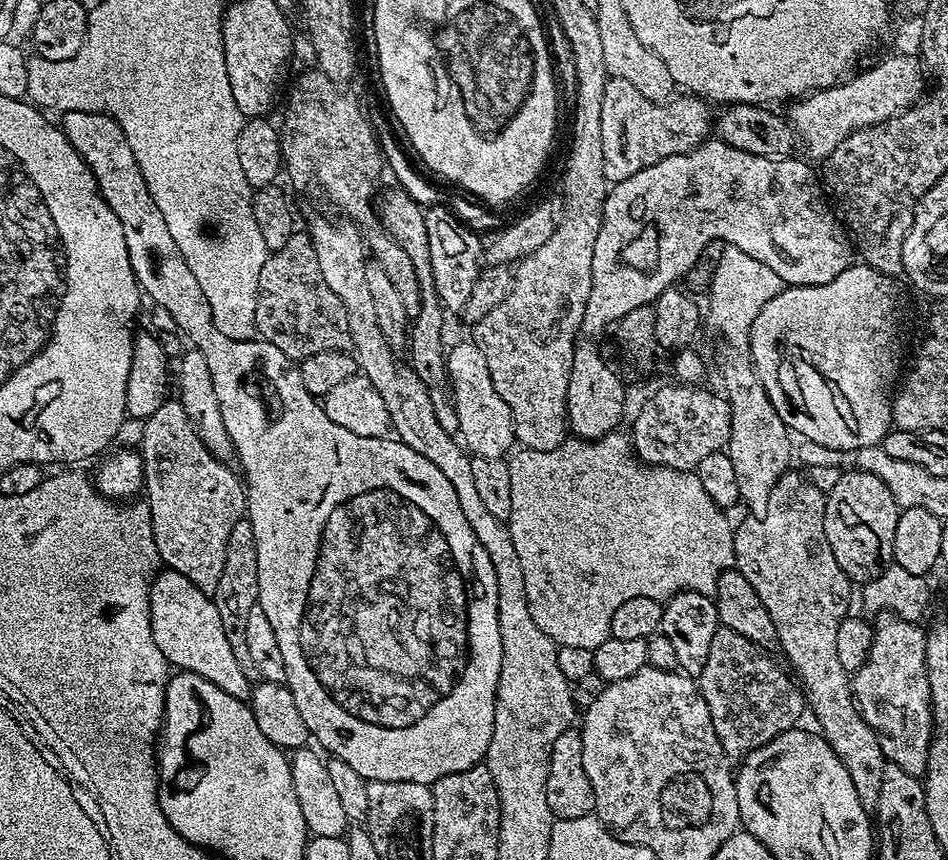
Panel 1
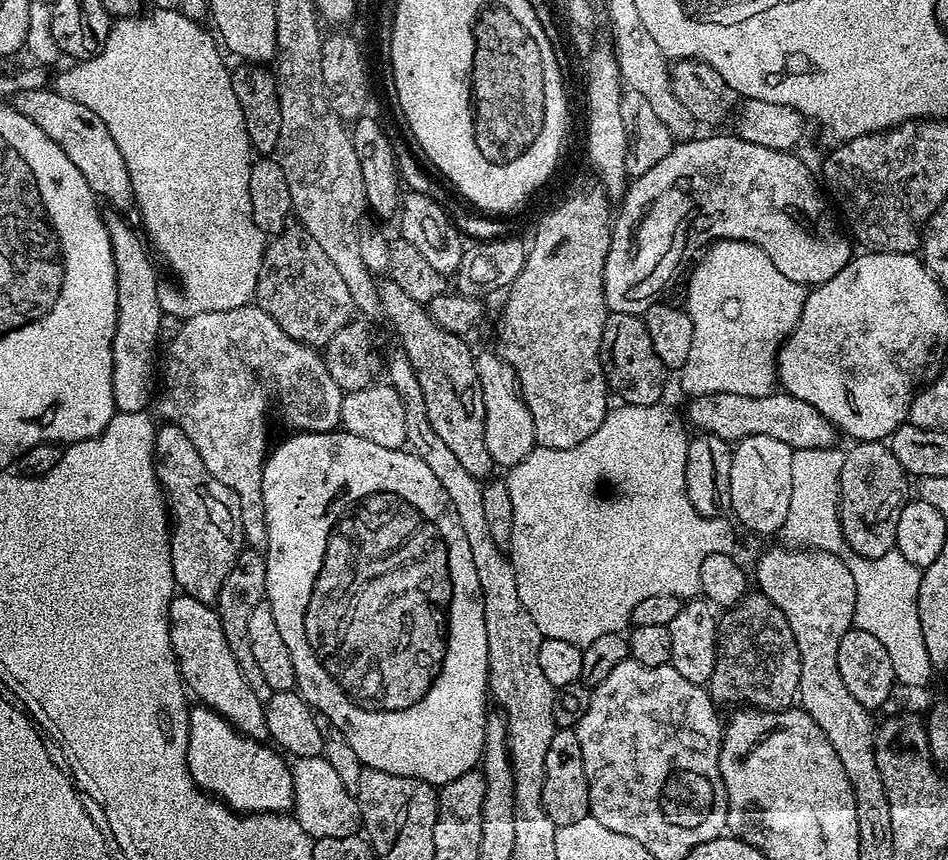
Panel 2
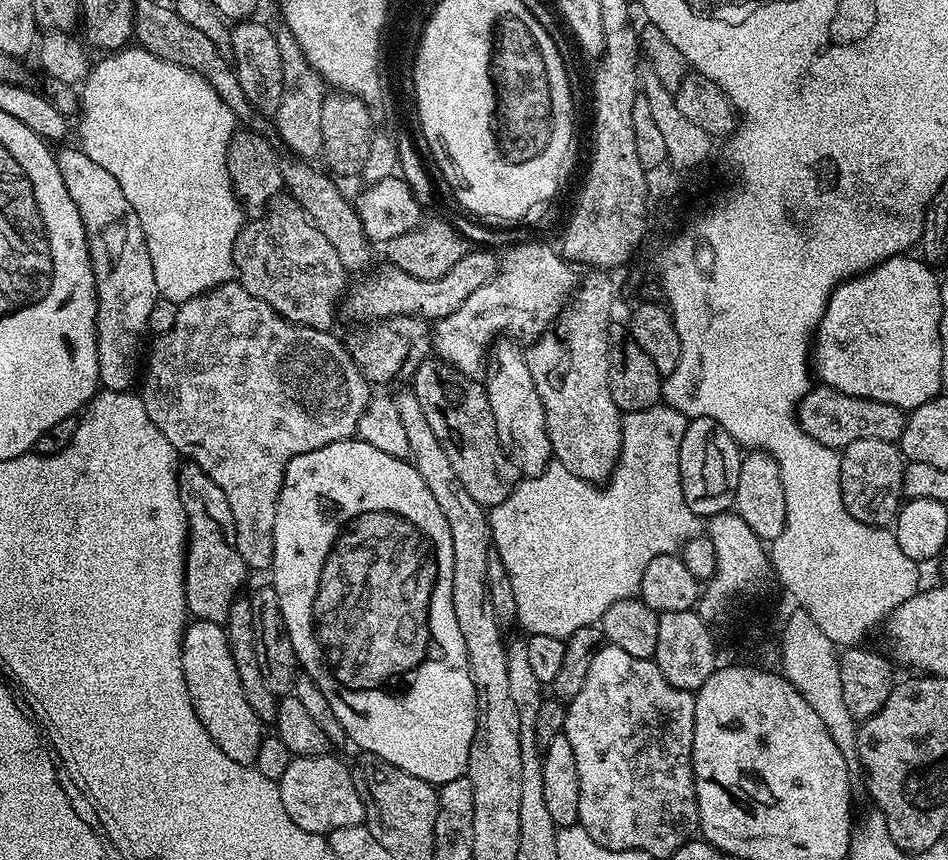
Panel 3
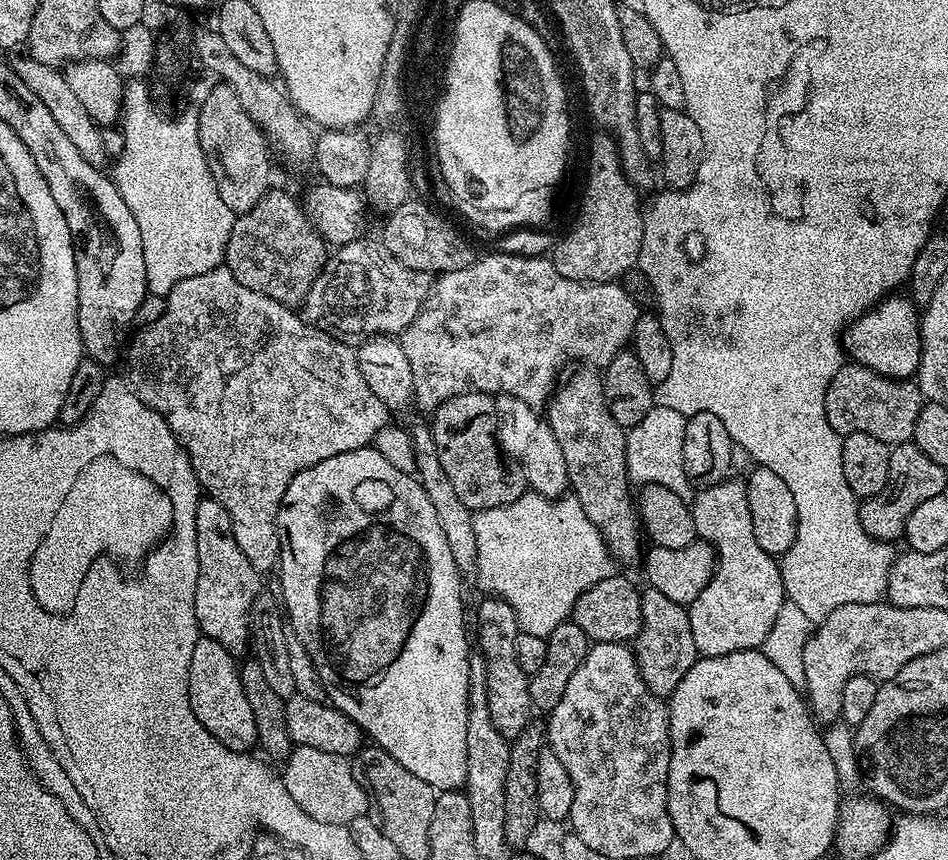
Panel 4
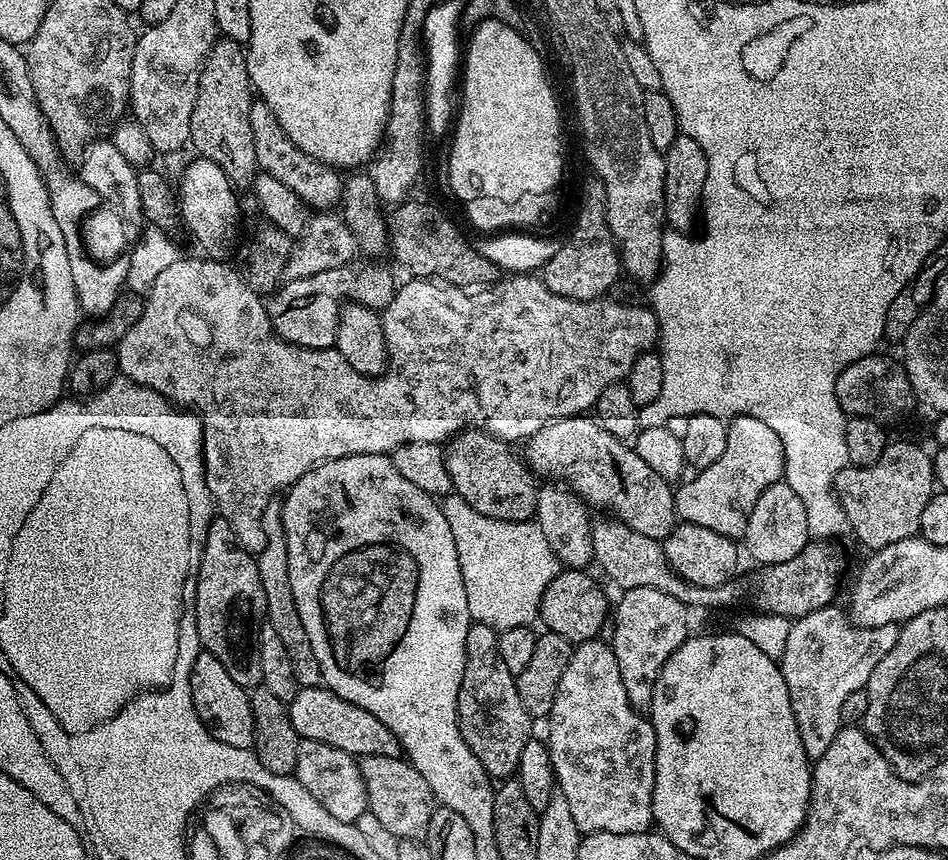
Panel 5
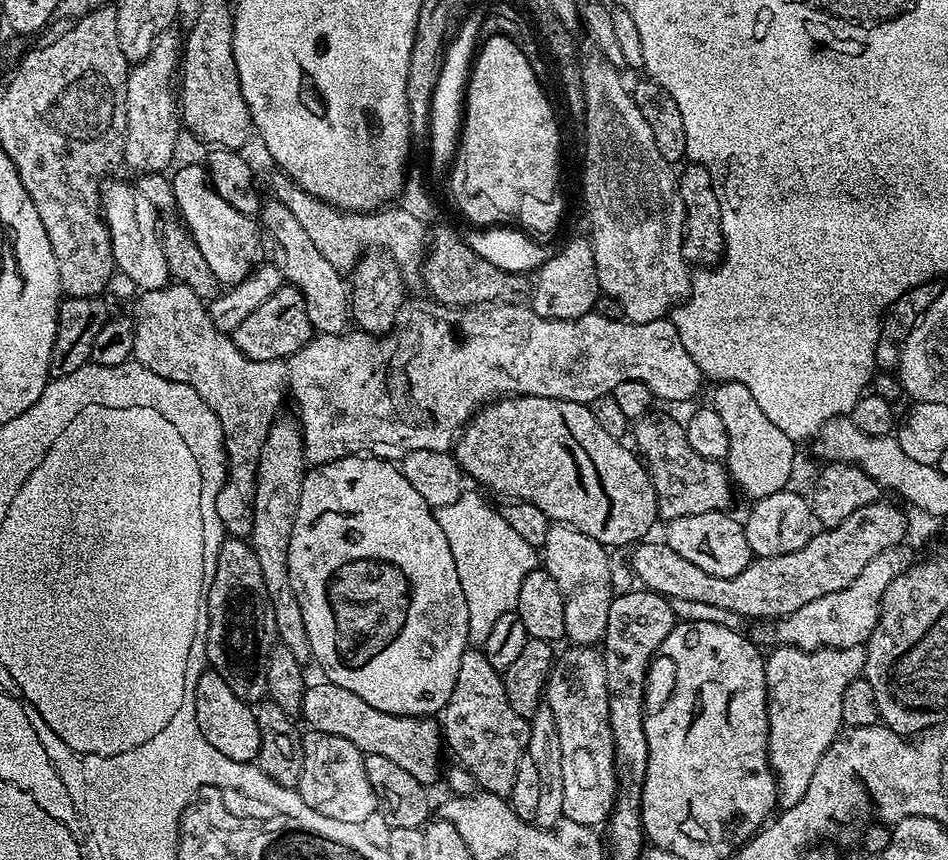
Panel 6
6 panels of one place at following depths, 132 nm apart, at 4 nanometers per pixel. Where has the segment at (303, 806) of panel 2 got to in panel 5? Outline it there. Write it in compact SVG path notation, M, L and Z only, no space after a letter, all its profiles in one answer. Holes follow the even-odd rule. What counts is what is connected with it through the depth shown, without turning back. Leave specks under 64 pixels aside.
M301 740L298 746L298 762L294 773L298 782L334 814L347 824L355 824L358 817L368 811L366 786L362 782L360 765L357 757L346 754L346 750L338 750L338 746L326 746L326 742Z

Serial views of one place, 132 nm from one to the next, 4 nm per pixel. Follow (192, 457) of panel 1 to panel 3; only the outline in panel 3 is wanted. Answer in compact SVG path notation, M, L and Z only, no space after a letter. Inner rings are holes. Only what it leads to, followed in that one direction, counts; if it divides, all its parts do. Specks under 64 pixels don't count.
M184 462L176 473L178 490L182 498L182 510L188 515L188 546L184 554L184 589L188 611L197 620L224 624L230 614L231 604L241 595L240 587L250 576L250 570L242 562L235 541L234 514L230 514L230 502L222 494L222 486L206 474L198 465Z

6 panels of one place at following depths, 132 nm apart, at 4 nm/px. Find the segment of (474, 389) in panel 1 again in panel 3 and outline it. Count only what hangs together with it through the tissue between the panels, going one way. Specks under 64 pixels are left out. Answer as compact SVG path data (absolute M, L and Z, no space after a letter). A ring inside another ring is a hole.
M498 336L493 340L486 360L486 387L500 445L512 465L525 477L530 477L542 474L544 467L553 459L553 454L542 398L538 398L538 386L534 386L534 378L530 378L530 366L524 360L525 349L516 344L519 343L511 336Z

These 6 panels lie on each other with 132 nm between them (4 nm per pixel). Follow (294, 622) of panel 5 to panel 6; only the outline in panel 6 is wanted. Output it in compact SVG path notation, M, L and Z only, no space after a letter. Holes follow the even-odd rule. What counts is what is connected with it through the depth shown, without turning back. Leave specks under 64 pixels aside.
M277 415L268 428L268 437L262 442L262 450L256 467L256 493L252 499L252 530L250 543L254 558L262 569L262 582L266 582L266 598L274 610L276 640L294 653L294 658L304 666L312 660L310 638L306 638L306 622L302 622L302 606L290 586L288 551L290 534L294 530L294 518L298 514L298 498L302 498L302 482L306 471L304 432L295 415Z

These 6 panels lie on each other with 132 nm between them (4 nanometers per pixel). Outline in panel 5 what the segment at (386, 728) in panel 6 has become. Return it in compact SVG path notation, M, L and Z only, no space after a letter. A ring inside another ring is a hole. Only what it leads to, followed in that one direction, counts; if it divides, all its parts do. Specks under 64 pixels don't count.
M327 687L300 688L287 706L290 722L294 722L294 730L301 740L326 742L326 746L338 746L338 750L346 750L346 754L357 758L370 754L401 755L398 738L394 738L374 714L346 702Z

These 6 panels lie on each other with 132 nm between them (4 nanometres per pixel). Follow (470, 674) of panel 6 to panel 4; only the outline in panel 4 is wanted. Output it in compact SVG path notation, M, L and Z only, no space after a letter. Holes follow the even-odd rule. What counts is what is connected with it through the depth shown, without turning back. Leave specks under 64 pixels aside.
M485 595L483 599L484 601L476 608L476 632L474 628L474 636L475 639L476 636L480 639L480 652L484 655L482 664L486 674L486 694L490 706L490 718L494 718L494 726L502 735L515 738L534 716L532 699L528 689L530 678L524 673L522 666L518 666L518 658L516 657L516 639L521 633L520 623L510 606L510 602L500 599L498 596Z

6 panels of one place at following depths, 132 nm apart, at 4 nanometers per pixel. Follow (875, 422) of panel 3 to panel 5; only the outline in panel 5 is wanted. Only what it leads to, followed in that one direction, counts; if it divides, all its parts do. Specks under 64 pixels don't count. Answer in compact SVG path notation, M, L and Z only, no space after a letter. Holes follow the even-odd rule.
M873 354L858 358L858 362L850 362L846 370L840 372L836 383L838 406L842 406L844 415L870 418L885 426L891 426L895 420L908 416L912 407L917 407L916 392L899 359L891 360L888 356Z

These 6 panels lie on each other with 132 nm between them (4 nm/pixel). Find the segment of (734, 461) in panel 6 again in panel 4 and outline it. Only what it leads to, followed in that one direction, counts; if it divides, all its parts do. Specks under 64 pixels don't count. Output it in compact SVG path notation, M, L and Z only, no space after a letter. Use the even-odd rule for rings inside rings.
M735 478L721 480L719 484L709 484L695 493L691 505L697 537L703 543L711 544L716 551L716 569L712 581L708 583L706 590L702 590L702 594L698 594L698 598L694 598L692 604L687 605L696 651L700 656L721 656L760 650L770 634L778 610L782 609L786 597L777 557L766 554L766 550L758 546L758 538L754 538L748 485L743 479L735 480Z

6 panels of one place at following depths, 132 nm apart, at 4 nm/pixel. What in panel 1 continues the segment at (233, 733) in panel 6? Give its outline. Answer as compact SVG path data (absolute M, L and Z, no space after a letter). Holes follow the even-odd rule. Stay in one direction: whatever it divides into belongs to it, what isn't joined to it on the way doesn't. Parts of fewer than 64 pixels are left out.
M173 568L157 571L150 586L150 630L158 650L168 659L173 669L193 672L206 682L214 682L218 690L226 690L234 698L247 701L250 685L234 659L233 651L222 630L222 618L218 616L213 597L198 590L190 578L178 574Z

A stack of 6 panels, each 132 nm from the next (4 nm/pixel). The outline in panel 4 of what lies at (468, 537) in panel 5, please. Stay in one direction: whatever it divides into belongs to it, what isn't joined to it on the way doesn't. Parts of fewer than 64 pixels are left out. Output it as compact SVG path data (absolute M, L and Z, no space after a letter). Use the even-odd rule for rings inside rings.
M529 490L506 506L473 512L472 521L478 542L474 579L487 595L510 602L526 634L549 636L554 626L571 617L573 606L590 586L617 571L604 535L586 518L574 495L553 498Z

